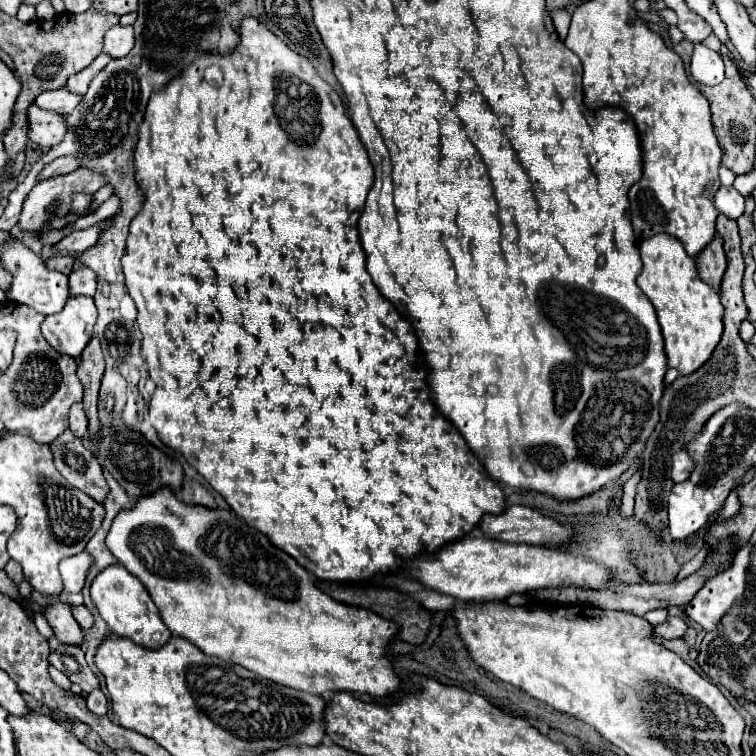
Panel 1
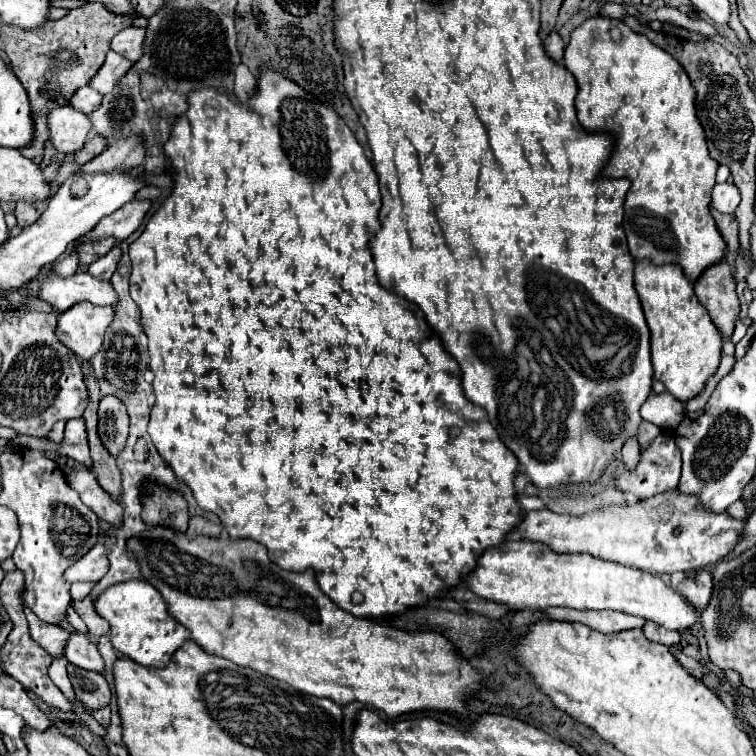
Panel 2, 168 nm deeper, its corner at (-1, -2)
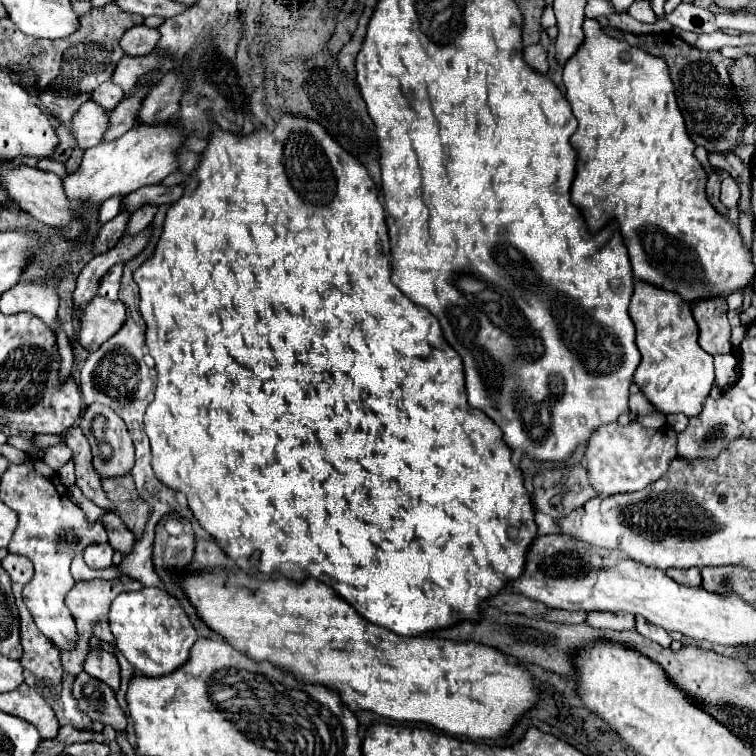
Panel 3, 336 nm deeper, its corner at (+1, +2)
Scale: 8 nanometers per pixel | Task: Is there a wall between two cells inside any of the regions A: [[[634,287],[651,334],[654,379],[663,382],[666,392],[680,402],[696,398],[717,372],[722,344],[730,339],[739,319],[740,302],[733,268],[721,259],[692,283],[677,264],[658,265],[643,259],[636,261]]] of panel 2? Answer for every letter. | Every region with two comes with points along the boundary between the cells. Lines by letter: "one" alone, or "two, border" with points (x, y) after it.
A: two, border (694, 283), (695, 297), (707, 310), (715, 327), (725, 339)

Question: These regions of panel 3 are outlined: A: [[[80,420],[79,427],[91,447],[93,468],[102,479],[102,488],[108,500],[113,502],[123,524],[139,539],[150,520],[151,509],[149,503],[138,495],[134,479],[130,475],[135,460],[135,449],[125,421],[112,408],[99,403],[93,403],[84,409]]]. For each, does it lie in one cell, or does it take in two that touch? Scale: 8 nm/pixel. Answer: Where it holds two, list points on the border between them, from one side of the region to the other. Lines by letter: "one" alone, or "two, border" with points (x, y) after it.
A: two, border (129, 475), (104, 477), (102, 479)

